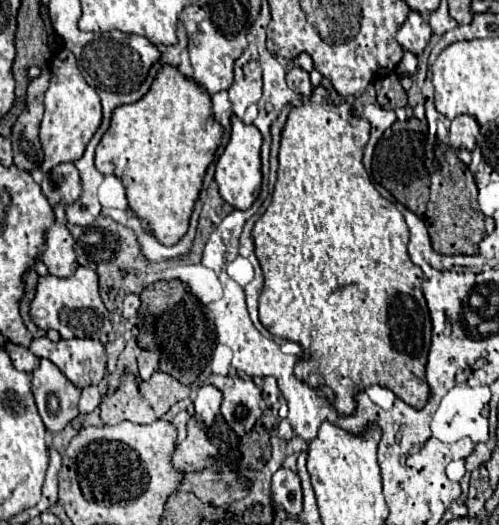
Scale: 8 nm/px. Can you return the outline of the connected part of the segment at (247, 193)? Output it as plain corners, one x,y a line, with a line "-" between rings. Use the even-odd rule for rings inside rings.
231,116
231,140
225,146
223,156
217,162
215,180
219,184
219,194
225,202
229,202
237,210
247,210
261,192
261,144
263,136
253,124
245,124
243,120

